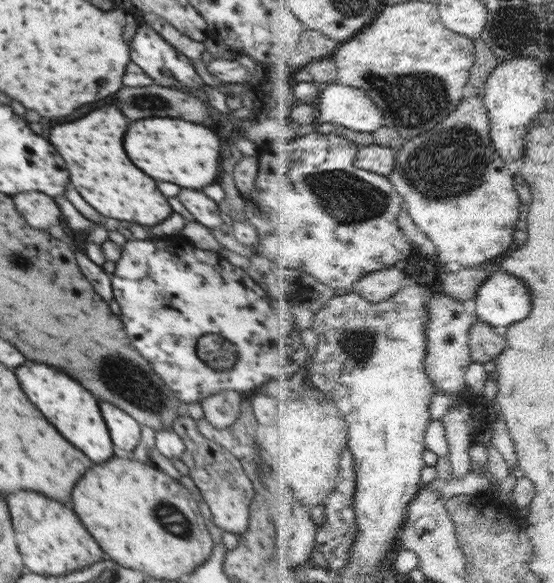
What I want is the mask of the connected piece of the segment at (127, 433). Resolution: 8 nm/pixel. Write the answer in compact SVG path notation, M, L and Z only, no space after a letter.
M99 402L99 406L112 443L125 451L133 451L142 439L139 422L109 402Z

